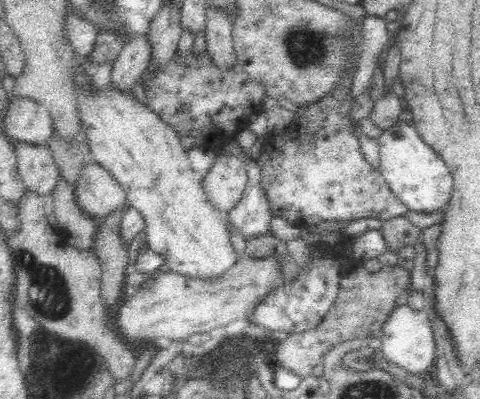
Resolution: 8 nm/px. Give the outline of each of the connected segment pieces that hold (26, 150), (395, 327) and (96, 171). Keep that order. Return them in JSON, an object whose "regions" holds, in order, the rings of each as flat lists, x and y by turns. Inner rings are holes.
{"regions":[[[11,142,17,158,18,174,28,191,44,196,53,192,59,170,46,145]],[[404,304,404,306,395,307,388,315,382,325,380,339,376,344,381,347,384,358,411,374,424,375,431,366,433,358,436,357,434,340,434,331,428,314,424,310,413,310]],[[98,163,84,164,77,180,77,205,95,221,124,206,124,189,110,172]]]}

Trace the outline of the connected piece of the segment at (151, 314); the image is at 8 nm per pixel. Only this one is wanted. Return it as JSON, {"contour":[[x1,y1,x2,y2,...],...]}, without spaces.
{"contour":[[242,255,238,258,237,264,218,279,189,278,171,271,162,273,158,270,154,271,152,280,138,287,132,298,125,296,122,304,118,306,114,321,120,339,132,348,134,344,150,344,150,342,164,345,172,340,187,339,192,334,210,332,219,326,226,327,232,321,249,320,256,306,270,294,273,288,285,281,282,264,284,263,280,263,276,257,252,259]]}

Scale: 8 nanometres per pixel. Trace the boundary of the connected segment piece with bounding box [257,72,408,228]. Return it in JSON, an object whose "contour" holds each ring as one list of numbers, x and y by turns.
{"contour":[[354,74,340,78,334,90,316,102,298,106,304,110,303,117,295,117,287,125,281,137,270,136,265,139,263,151,257,163,261,172,261,185,265,192,272,216,280,216,288,221,299,223,303,228,321,222,340,222,358,218,379,218,388,220,394,216,404,216,408,207,392,194,385,178,366,159,364,159,358,137,353,130,358,126,349,118,353,104,351,86]]}

